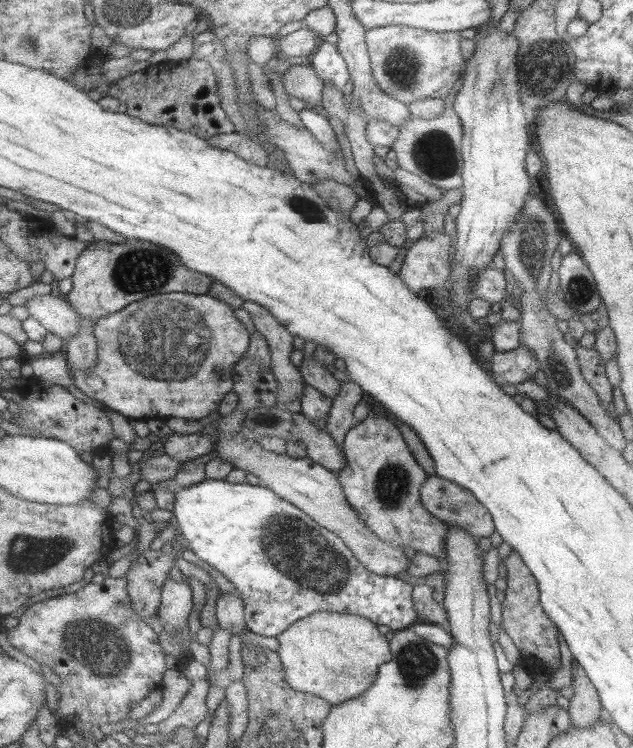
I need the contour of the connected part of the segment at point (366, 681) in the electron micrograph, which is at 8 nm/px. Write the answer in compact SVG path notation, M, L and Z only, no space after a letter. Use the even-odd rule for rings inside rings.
M318 612L299 620L279 636L286 676L300 692L322 696L334 705L364 696L376 684L381 668L394 660L391 640L365 616Z

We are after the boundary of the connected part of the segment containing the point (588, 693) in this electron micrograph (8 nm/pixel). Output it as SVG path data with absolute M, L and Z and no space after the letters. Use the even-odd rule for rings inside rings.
M576 660L573 662L571 688L574 694L568 708L568 713L572 718L571 725L578 728L592 728L601 720L600 713L603 709L601 700L598 691L584 672L584 668L580 667Z

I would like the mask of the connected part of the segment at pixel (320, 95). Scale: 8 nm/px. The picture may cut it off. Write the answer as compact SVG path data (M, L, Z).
M312 63L291 66L284 73L284 81L291 96L308 101L311 108L327 113L323 104L325 82Z

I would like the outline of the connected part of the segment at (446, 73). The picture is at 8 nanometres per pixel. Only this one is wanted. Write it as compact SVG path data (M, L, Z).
M393 24L369 30L367 41L380 86L384 92L409 105L427 98L448 98L460 86L467 69L468 58L462 51L460 32L436 32Z

